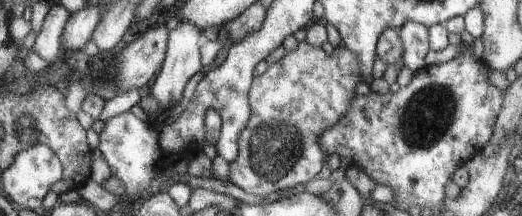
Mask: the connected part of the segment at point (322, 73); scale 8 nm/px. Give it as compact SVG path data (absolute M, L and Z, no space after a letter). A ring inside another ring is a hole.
M300 42L262 75L254 76L249 91L250 117L239 135L238 155L229 163L229 181L260 197L298 183L312 185L326 157L319 138L349 111L356 85L362 81L360 66L357 55L343 42L332 55Z

